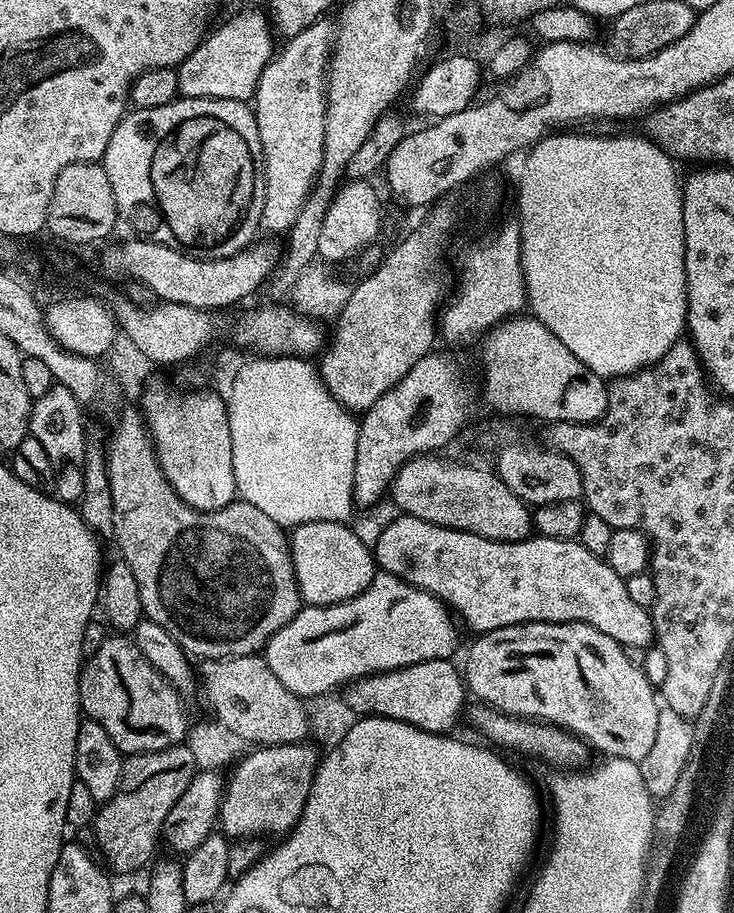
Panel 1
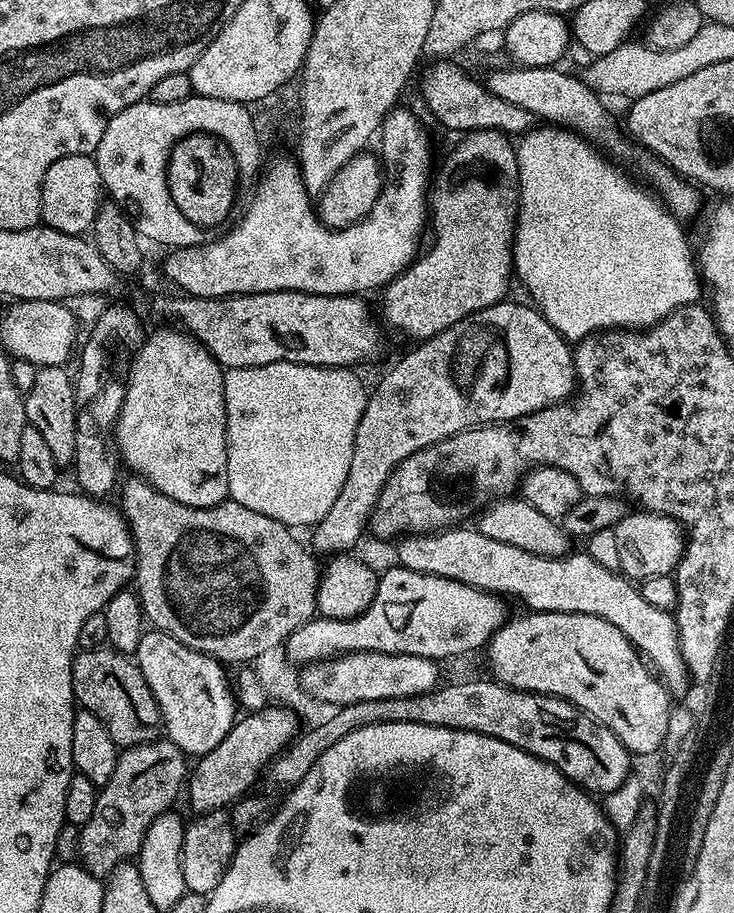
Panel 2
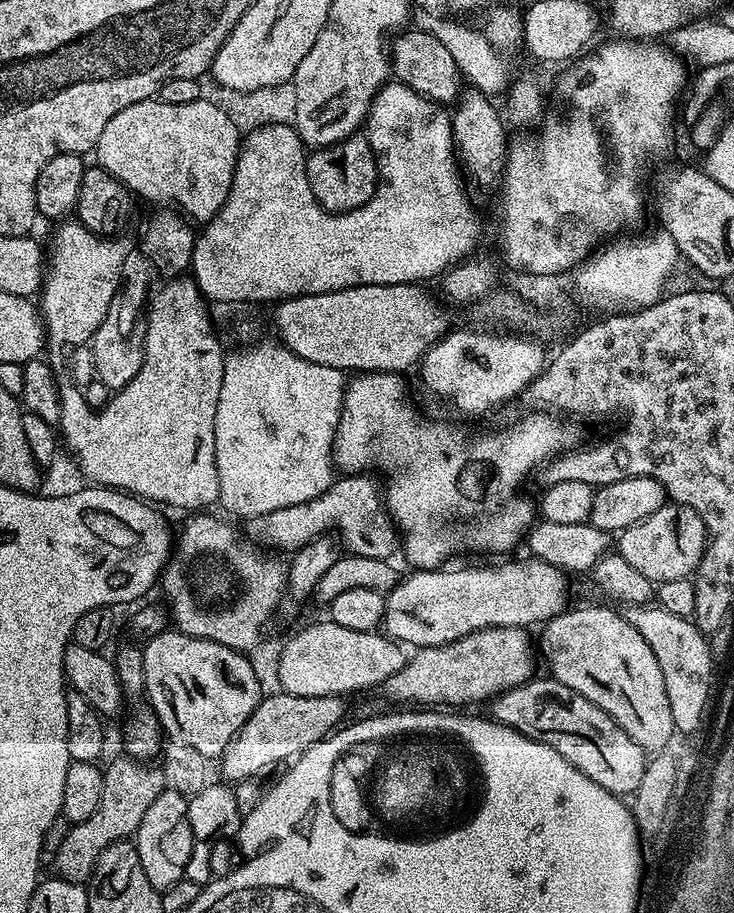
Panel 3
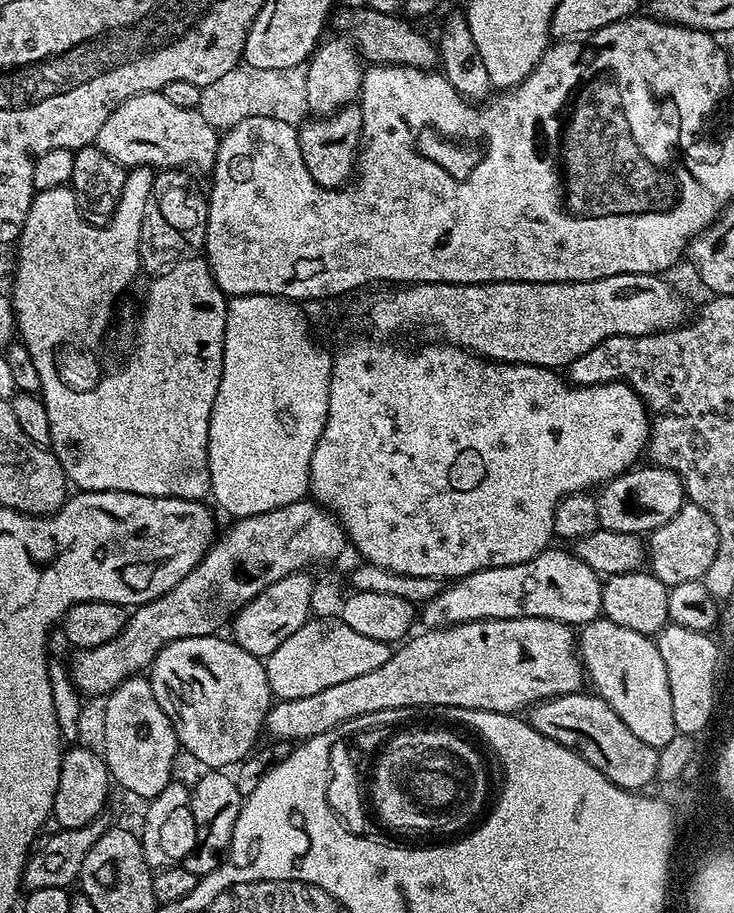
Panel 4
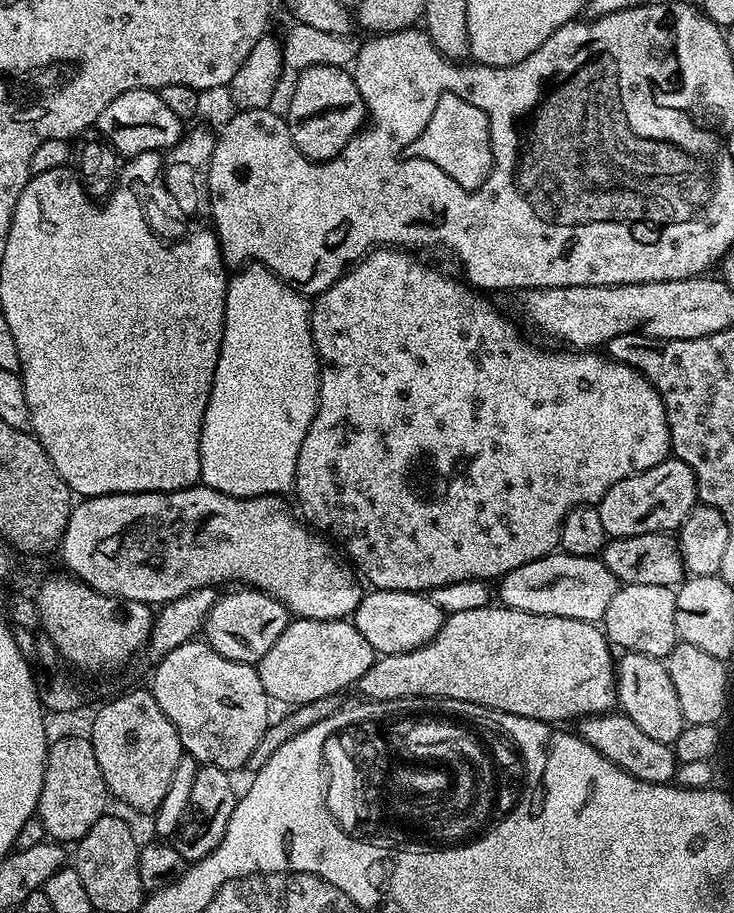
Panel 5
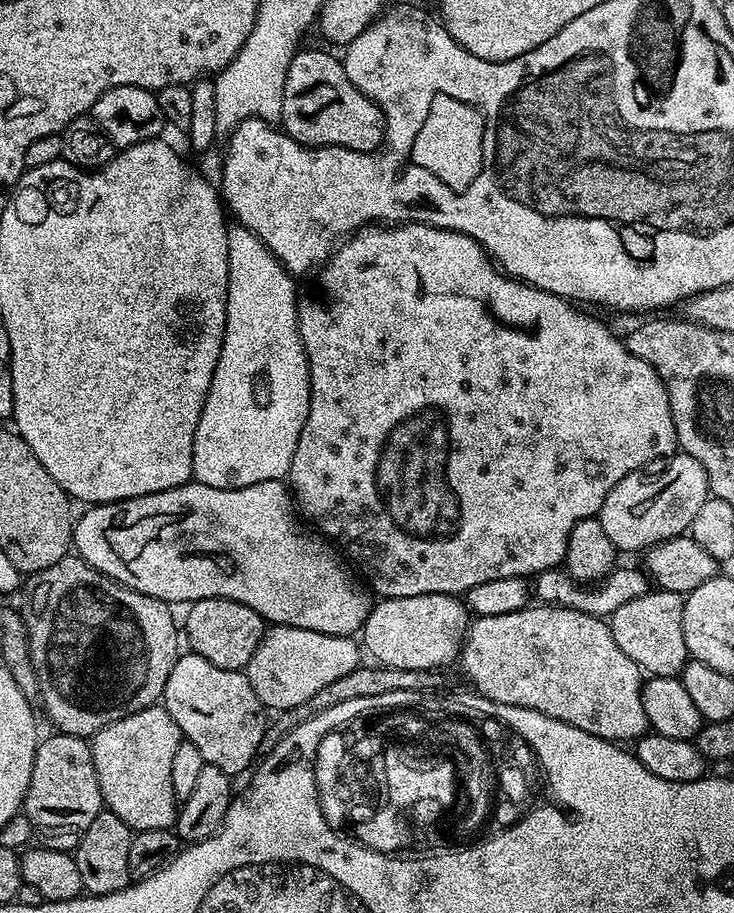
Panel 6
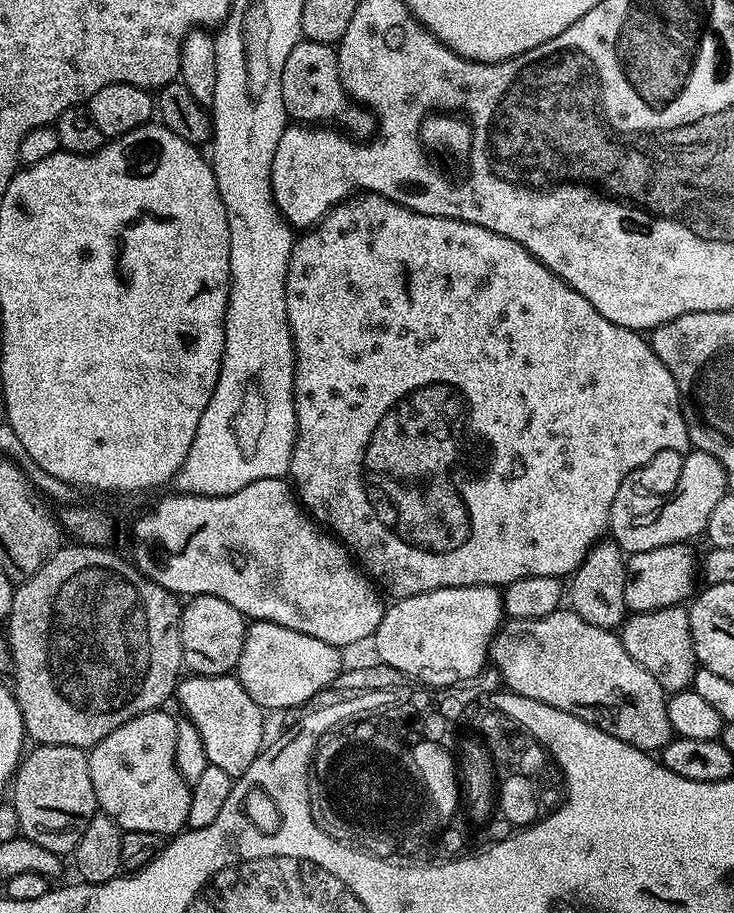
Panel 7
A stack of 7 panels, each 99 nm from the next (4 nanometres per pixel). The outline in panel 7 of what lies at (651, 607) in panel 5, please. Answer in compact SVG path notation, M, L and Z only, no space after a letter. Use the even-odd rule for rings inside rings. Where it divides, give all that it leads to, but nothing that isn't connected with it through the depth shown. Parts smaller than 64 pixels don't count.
M675 604L669 608L631 613L618 635L622 646L626 646L626 654L630 654L630 658L634 658L634 662L638 662L638 666L642 666L646 674L651 674L654 682L658 682L665 693L686 692L691 689L698 665L687 607Z

